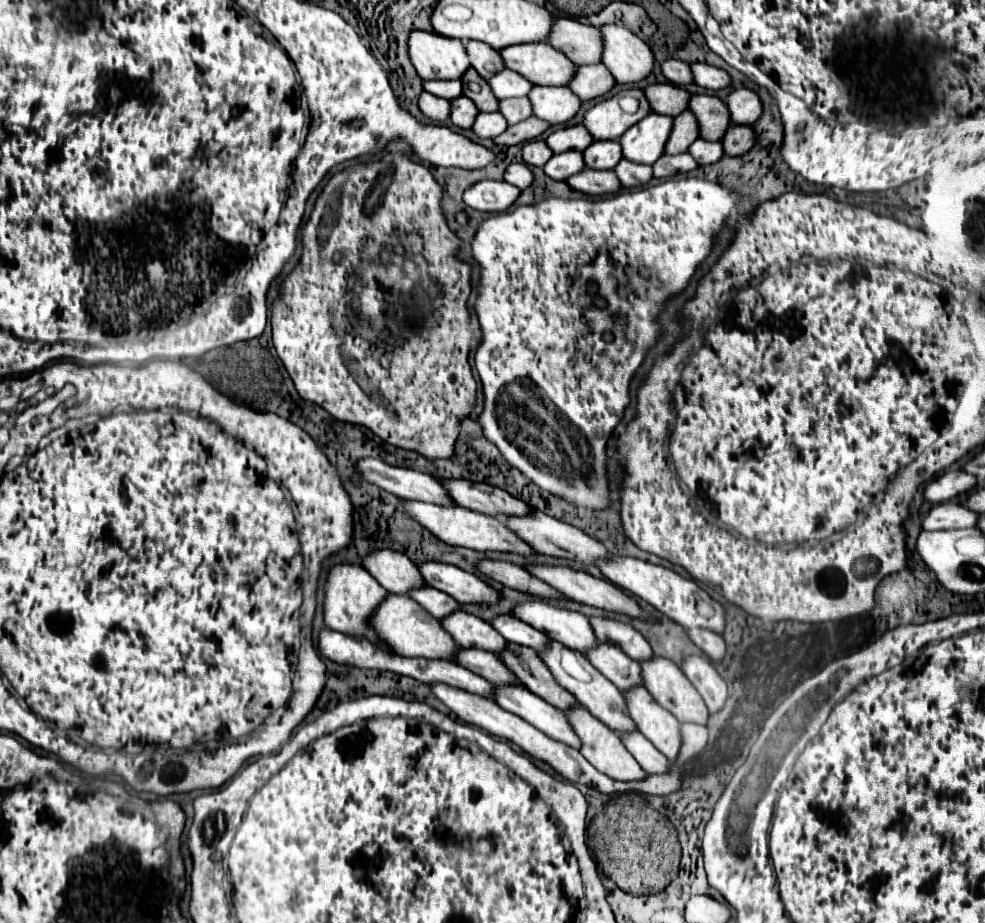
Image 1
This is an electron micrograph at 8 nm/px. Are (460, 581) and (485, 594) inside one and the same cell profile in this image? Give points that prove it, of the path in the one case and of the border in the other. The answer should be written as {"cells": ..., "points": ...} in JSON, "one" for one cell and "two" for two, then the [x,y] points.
{"cells":"one","points":[[471,590]]}

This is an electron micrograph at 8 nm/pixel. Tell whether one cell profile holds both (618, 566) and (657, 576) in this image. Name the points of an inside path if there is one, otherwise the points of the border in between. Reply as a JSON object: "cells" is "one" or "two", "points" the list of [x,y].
{"cells":"one","points":[[641,580]]}

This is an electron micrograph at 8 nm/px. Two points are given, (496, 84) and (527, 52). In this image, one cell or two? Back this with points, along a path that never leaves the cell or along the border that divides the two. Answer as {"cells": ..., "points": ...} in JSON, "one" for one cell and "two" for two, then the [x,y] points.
{"cells":"two","points":[[505,68],[519,73],[524,79],[531,81],[535,86]]}

